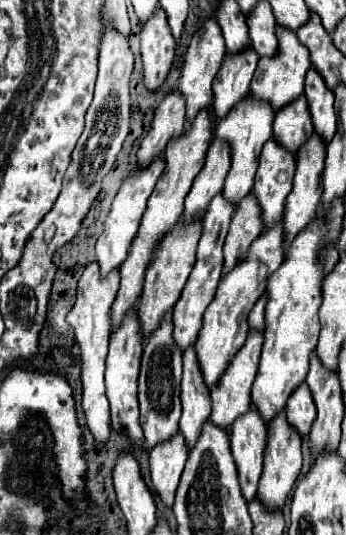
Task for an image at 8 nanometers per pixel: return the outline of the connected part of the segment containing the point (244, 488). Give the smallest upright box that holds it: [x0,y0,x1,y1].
[231,405,267,501]

